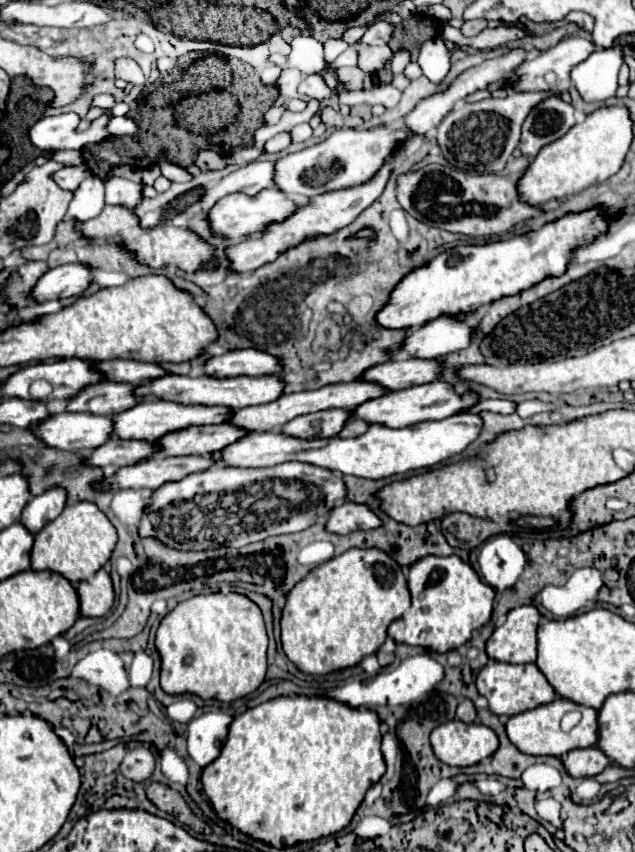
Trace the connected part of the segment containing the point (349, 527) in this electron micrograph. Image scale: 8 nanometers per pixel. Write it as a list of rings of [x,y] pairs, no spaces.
[[[344,500],[344,502],[336,502],[324,528],[332,534],[344,536],[344,534],[350,534],[356,530],[378,528],[380,524],[382,522],[368,506],[360,506],[360,504],[352,504],[352,502]]]

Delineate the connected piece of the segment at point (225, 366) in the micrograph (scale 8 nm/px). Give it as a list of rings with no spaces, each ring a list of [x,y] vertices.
[[[254,348],[230,350],[222,356],[212,356],[204,362],[204,374],[214,378],[264,376],[264,374],[278,374],[280,370],[282,366],[278,358]]]

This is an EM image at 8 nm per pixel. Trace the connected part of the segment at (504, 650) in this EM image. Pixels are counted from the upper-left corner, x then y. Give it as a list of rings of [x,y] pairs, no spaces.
[[[518,606],[506,614],[506,622],[488,638],[490,658],[510,664],[536,662],[536,628],[540,612],[536,606]]]

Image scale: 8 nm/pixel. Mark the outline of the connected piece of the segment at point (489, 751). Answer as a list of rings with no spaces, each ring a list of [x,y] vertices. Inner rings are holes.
[[[450,720],[436,726],[430,734],[430,744],[436,758],[440,758],[440,762],[448,766],[472,766],[484,758],[490,758],[498,750],[498,738],[492,728],[484,724],[464,724],[460,720]]]

